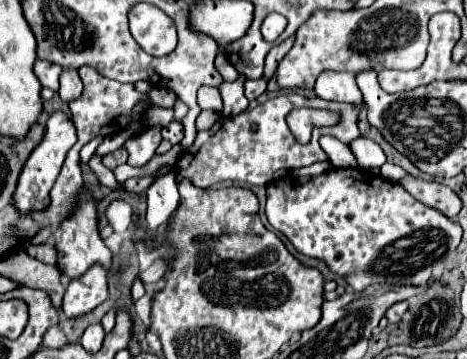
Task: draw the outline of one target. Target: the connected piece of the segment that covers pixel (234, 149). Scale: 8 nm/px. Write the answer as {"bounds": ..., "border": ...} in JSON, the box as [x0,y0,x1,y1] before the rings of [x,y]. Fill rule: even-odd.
{"bounds":[176,93,360,187],"border":[[[294,93],[294,95],[282,95],[270,99],[264,105],[258,105],[252,111],[244,111],[234,117],[220,117],[218,123],[198,139],[198,143],[194,143],[188,151],[182,153],[182,157],[176,163],[178,169],[176,179],[180,181],[182,177],[188,177],[198,187],[210,187],[224,179],[244,181],[250,185],[268,185],[272,181],[274,171],[278,169],[298,169],[298,167],[312,165],[312,161],[326,161],[326,153],[320,149],[318,142],[322,135],[332,135],[342,143],[350,143],[352,139],[360,137],[356,125],[358,111],[360,111],[358,105],[324,101],[320,97],[308,99]],[[300,107],[334,111],[340,115],[340,121],[331,127],[315,127],[311,133],[310,143],[298,143],[286,123],[286,117],[290,111]]]}

